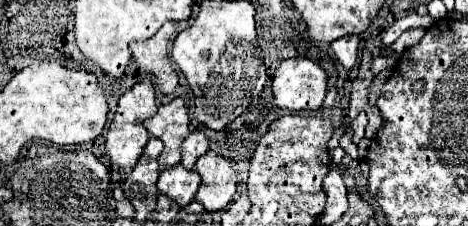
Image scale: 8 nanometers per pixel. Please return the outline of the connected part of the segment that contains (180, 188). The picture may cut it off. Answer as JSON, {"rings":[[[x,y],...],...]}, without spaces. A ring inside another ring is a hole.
{"rings":[[[182,164],[164,168],[158,178],[160,194],[174,200],[180,208],[184,208],[200,188],[200,176],[194,170],[186,170]]]}

